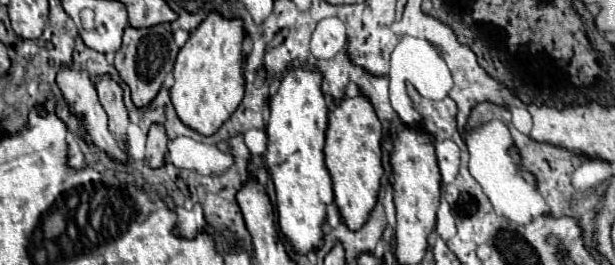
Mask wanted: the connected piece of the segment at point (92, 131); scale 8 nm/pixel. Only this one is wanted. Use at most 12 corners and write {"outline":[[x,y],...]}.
{"outline":[[71,64],[59,68],[71,112],[85,118],[85,140],[109,156],[125,160],[107,128],[89,74]]}

